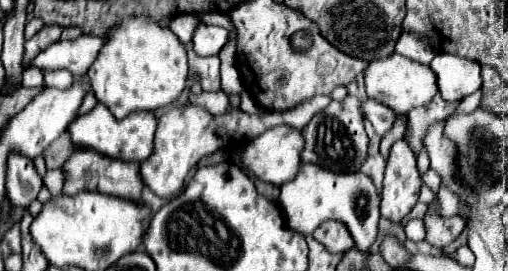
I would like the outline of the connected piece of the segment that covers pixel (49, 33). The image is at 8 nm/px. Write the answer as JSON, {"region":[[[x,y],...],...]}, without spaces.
{"region":[[[43,26],[31,40],[27,40],[27,44],[25,44],[25,66],[29,66],[29,58],[33,58],[33,54],[37,54],[37,50],[43,50],[53,40],[57,42],[61,38],[61,32],[63,32],[61,26]]]}

